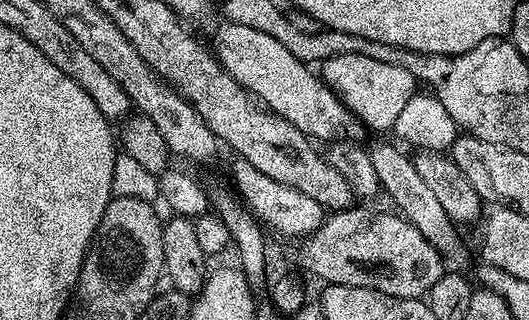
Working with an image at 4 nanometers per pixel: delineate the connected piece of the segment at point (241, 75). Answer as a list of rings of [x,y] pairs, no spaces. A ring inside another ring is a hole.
[[[222,23],[214,37],[212,51],[229,80],[244,85],[240,87],[257,98],[267,110],[294,125],[307,138],[325,143],[358,143],[354,141],[368,133],[367,126],[354,116],[337,93],[315,70],[314,73],[310,70],[313,68],[307,62],[296,59],[273,32],[256,31],[237,23]]]

